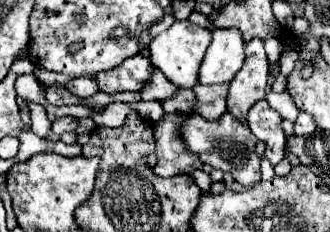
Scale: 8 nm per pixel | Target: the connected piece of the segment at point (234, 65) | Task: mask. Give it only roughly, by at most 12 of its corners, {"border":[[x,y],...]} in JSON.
{"border":[[213,29],[201,85],[231,83],[245,61],[237,29]]}

